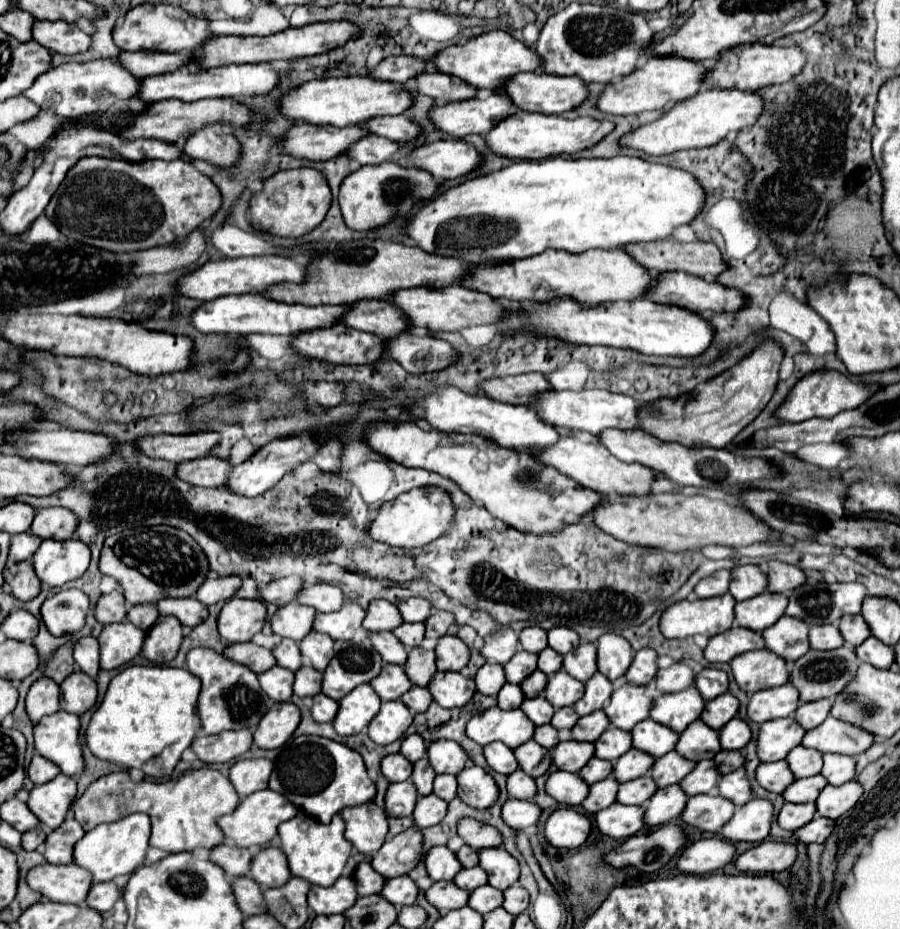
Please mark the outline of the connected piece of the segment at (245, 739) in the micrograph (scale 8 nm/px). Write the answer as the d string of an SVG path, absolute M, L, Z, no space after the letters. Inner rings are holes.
M237 729L225 731L221 735L199 735L193 739L191 749L205 763L225 763L235 757L241 757L253 743L251 731Z

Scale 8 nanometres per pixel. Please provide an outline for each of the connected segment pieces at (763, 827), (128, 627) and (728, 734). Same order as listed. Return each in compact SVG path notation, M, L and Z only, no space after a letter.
M751 799L735 811L735 815L723 825L719 835L727 841L759 843L767 839L773 817L773 805L767 799Z
M129 621L105 625L99 635L101 669L117 669L131 661L141 651L143 639L145 633Z
M731 719L729 723L725 723L719 729L719 741L721 741L721 749L741 749L749 743L751 739L751 731L747 727L745 721L741 719Z

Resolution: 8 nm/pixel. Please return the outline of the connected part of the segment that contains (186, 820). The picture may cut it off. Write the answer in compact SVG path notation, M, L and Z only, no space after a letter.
M191 769L179 779L163 783L133 781L127 771L109 773L95 779L87 791L71 803L73 817L85 831L91 831L99 823L113 823L131 813L147 813L151 817L151 839L149 845L167 853L191 851L193 847L211 849L223 843L221 829L215 819L231 813L239 805L239 795L229 783L229 777L215 769Z

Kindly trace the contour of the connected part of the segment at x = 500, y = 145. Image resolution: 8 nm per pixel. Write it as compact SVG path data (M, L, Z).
M515 111L513 115L499 121L483 139L495 155L509 159L545 159L561 153L577 153L595 143L599 143L607 133L613 131L611 121L597 121L591 117L559 117L559 115L541 115L541 113L525 113Z

